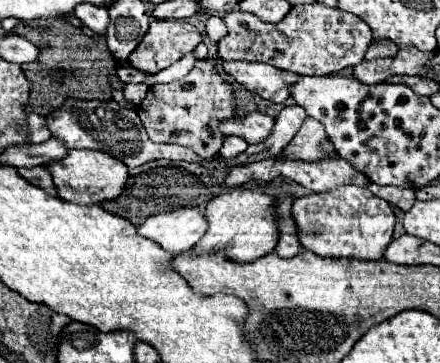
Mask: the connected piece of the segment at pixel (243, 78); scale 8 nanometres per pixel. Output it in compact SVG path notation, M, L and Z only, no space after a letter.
M225 61L223 69L235 77L245 89L261 93L263 99L283 103L289 97L289 85L295 83L297 75L275 69L269 63L247 61Z

